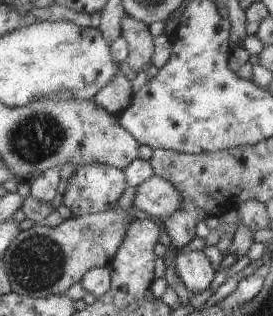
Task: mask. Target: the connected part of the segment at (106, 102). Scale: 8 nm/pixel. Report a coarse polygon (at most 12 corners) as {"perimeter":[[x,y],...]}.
{"perimeter":[[122,70],[91,102],[112,116],[131,100],[131,82]]}

